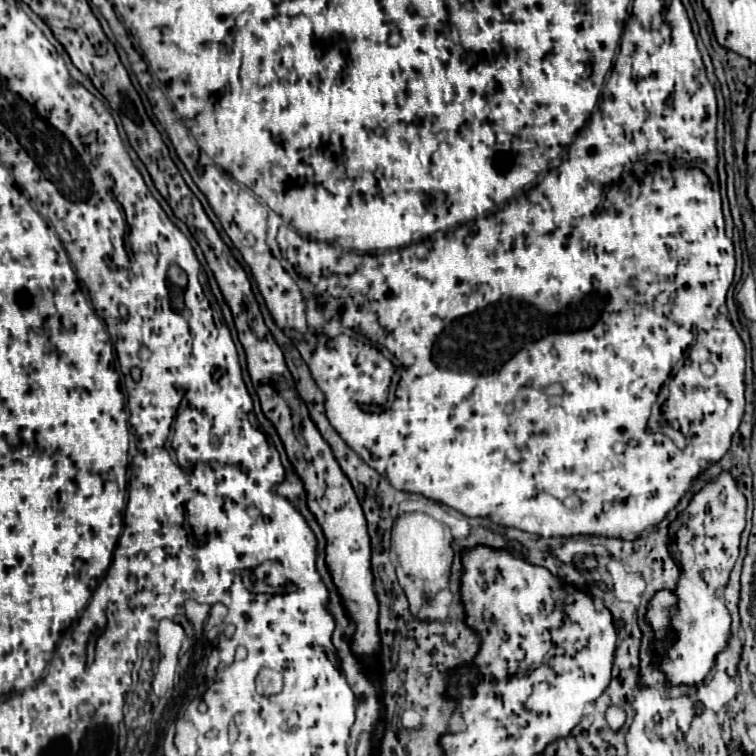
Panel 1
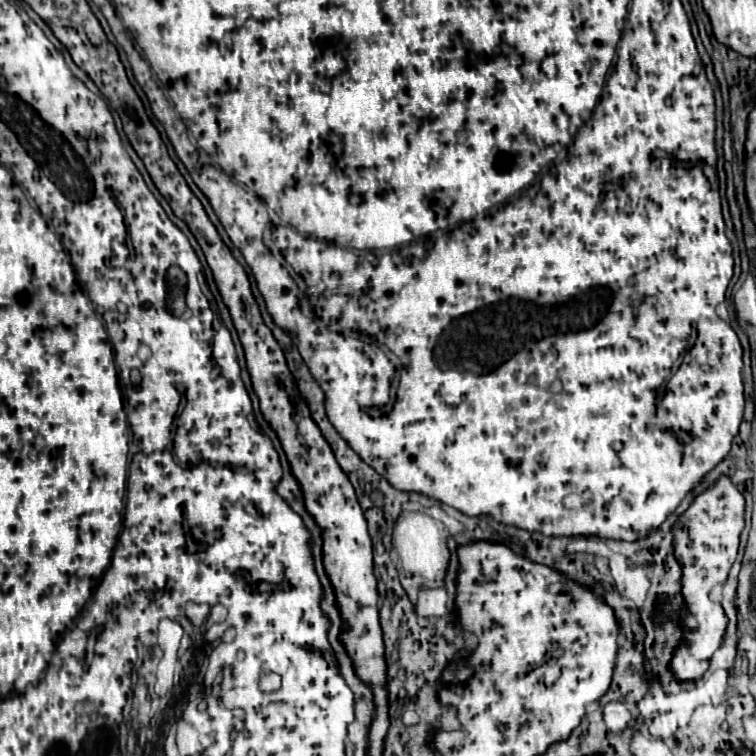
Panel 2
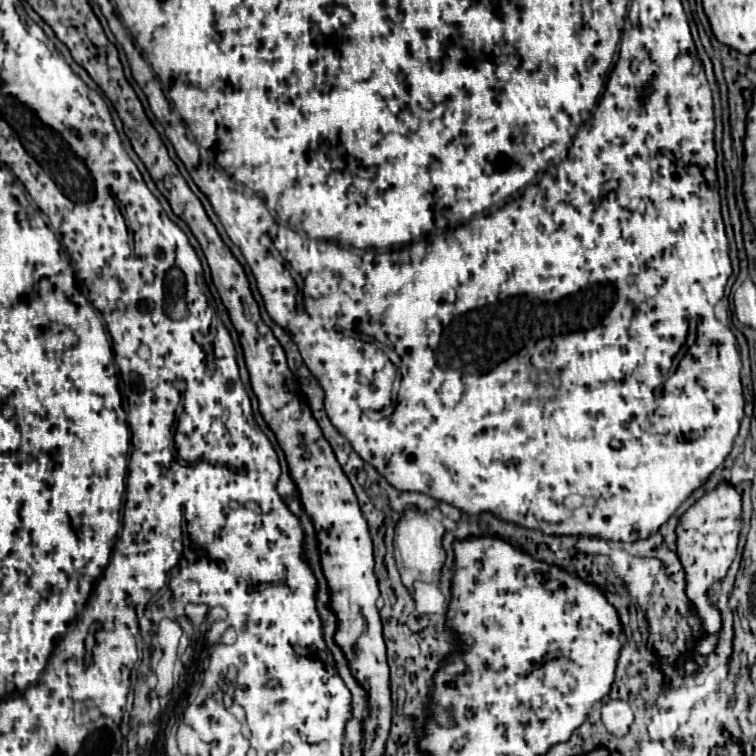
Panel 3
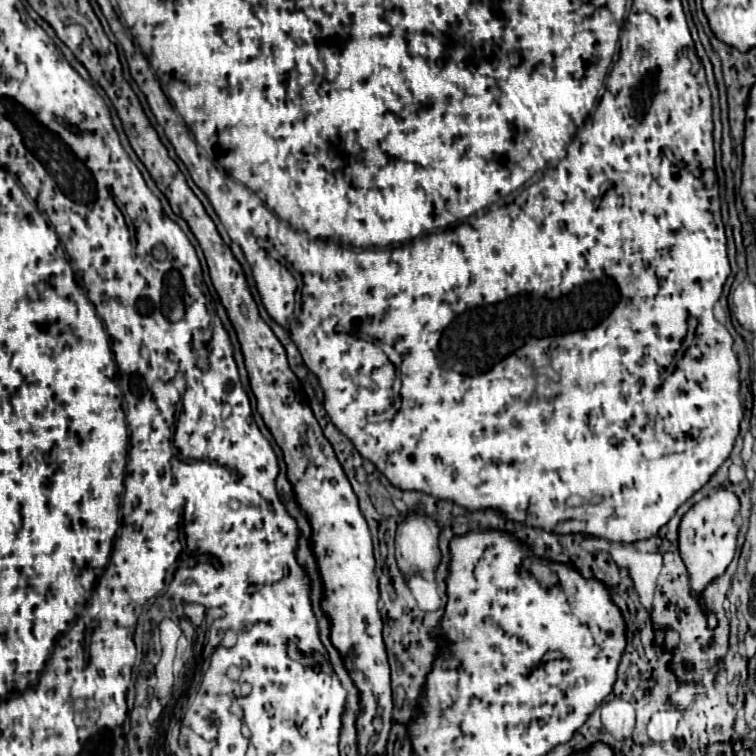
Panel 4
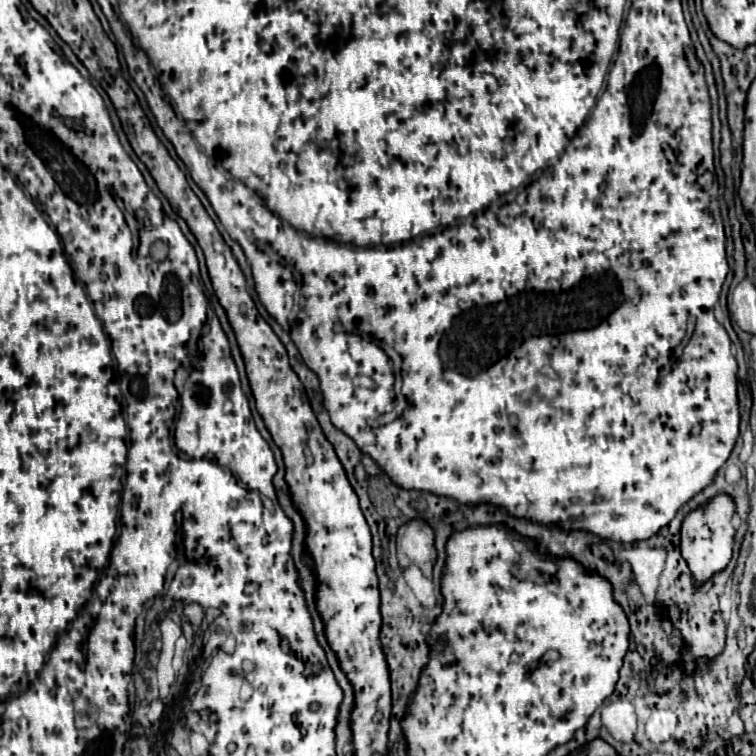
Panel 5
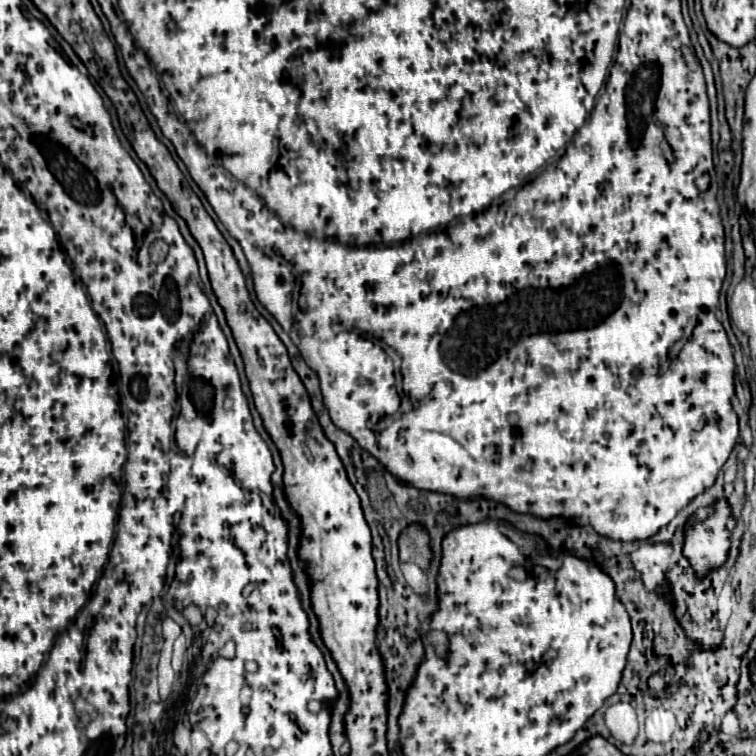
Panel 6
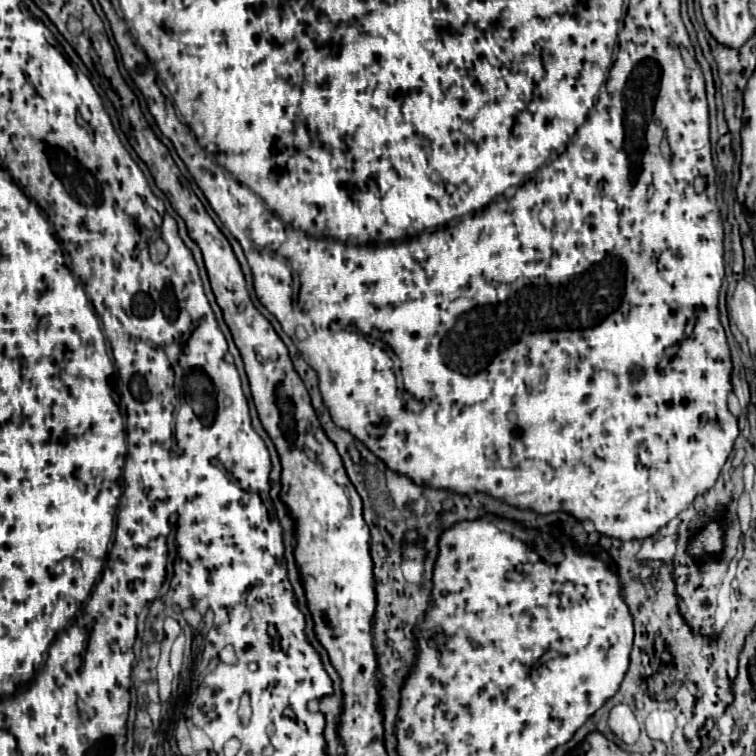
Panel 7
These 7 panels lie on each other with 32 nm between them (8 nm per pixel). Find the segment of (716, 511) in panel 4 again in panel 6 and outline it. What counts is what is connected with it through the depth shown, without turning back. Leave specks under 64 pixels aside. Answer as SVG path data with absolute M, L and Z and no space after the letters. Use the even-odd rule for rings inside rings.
M718 498L712 508L710 514L706 518L698 518L698 514L692 514L684 526L684 548L682 554L690 560L694 572L698 578L708 576L712 570L722 568L728 560L728 552L730 552L730 518L732 518L732 506L726 498Z

